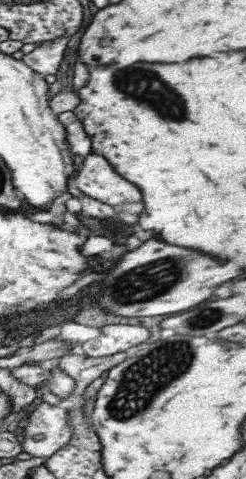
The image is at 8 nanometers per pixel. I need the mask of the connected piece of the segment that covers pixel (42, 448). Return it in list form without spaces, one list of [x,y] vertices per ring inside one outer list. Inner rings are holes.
[[[43,402],[29,413],[29,422],[20,439],[24,452],[47,459],[68,444],[73,433],[68,424],[68,409]]]

